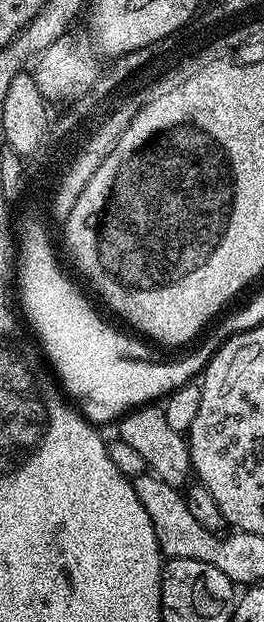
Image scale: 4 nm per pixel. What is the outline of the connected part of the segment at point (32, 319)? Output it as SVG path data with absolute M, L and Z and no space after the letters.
M24 224L23 257L17 260L17 300L18 303L19 300L23 303L22 315L25 320L25 315L27 315L26 323L37 337L41 351L49 361L62 391L74 401L78 411L82 412L92 424L104 426L103 424L112 423L111 425L114 425L128 412L150 405L152 402L162 401L182 384L192 383L215 355L211 348L200 343L196 347L196 352L188 360L179 360L176 364L171 360L158 364L155 360L134 360L133 357L126 356L122 346L119 345L118 330L110 328L110 323L106 319L96 319L95 313L91 312L83 299L80 299L78 292L75 292L71 284L68 284L67 275L67 272L62 272L61 269L55 267L51 248L48 247L47 240L43 240L43 228L39 228L39 224Z

